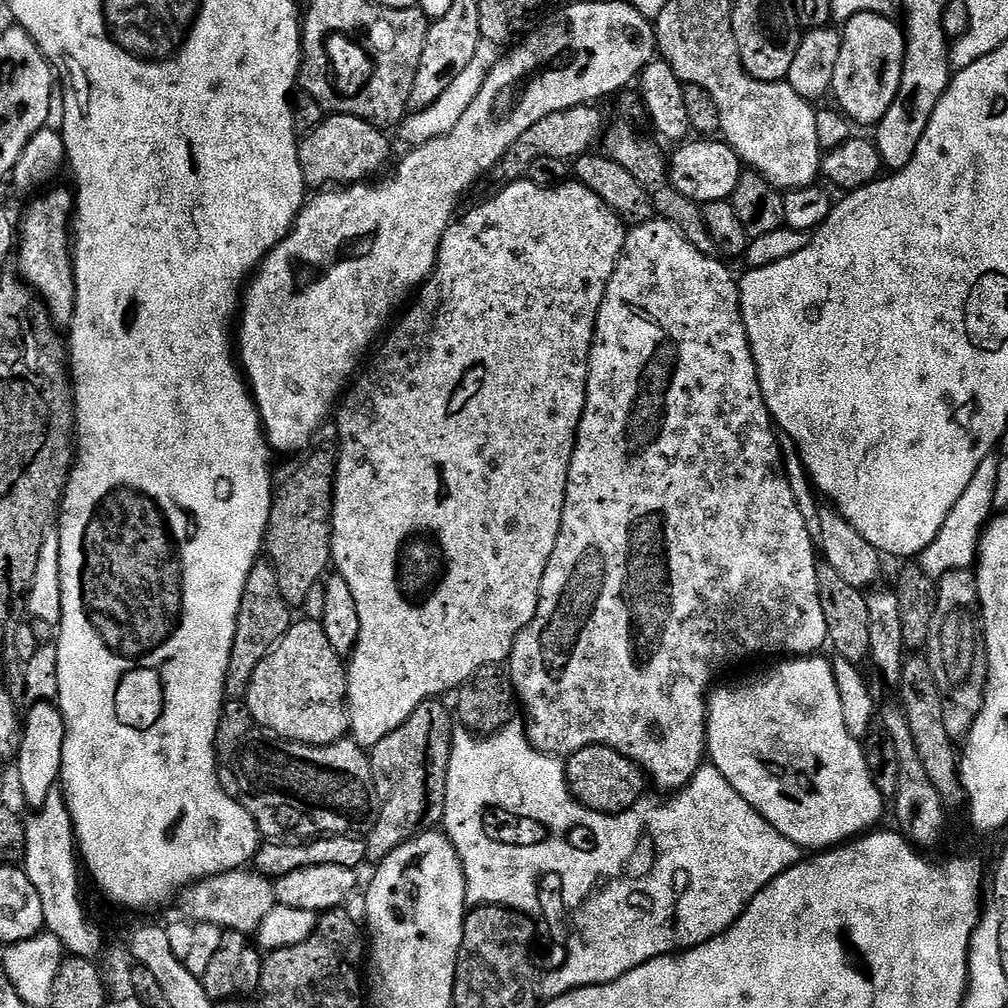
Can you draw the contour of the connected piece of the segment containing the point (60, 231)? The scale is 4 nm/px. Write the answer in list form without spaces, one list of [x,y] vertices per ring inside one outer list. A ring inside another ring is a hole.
[[[53,187],[37,195],[24,212],[24,221],[18,224],[18,256],[20,272],[25,284],[31,288],[48,310],[48,315],[60,326],[71,325],[74,285],[70,267],[70,221],[74,211],[74,196],[64,188]]]

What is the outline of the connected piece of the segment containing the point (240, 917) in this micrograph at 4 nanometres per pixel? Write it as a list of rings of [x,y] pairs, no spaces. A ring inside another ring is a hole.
[[[244,868],[200,880],[181,895],[181,902],[186,916],[195,923],[210,923],[243,936],[257,933],[264,918],[278,904],[275,885],[267,877]]]

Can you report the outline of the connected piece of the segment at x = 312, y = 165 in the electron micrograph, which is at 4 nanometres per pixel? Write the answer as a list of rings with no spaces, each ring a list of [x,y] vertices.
[[[329,115],[308,137],[299,141],[300,165],[304,175],[304,183],[309,189],[324,190],[329,186],[351,186],[367,181],[371,172],[376,172],[388,160],[388,140],[381,129],[370,122],[353,116]]]

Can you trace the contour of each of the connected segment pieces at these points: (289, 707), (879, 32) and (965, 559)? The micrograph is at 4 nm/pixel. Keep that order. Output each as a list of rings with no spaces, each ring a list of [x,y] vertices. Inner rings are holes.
[[[300,618],[254,672],[246,701],[255,723],[294,744],[333,744],[349,735],[348,673],[318,620]]]
[[[870,12],[858,13],[843,25],[831,95],[836,96],[835,103],[839,111],[843,112],[853,125],[879,124],[886,110],[890,110],[900,89],[906,36],[901,25],[894,21],[895,19]]]
[[[995,455],[987,456],[975,468],[966,490],[954,504],[954,509],[947,515],[942,530],[934,542],[918,557],[918,565],[927,577],[939,580],[948,572],[956,569],[971,569],[978,558],[979,541],[982,529],[991,519],[994,509],[994,493],[998,477],[999,459]]]

